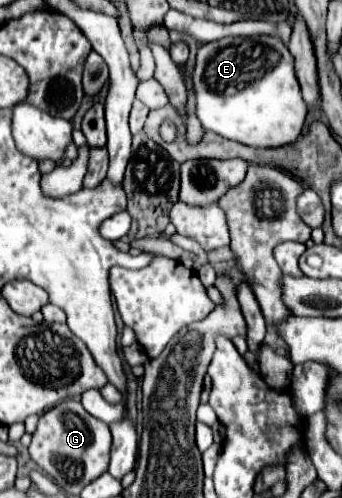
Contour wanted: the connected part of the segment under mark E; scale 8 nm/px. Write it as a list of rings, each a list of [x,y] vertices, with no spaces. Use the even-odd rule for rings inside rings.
[[[225,37],[205,43],[197,53],[197,67],[193,71],[197,117],[203,129],[251,147],[283,147],[283,143],[299,139],[307,117],[307,105],[303,103],[299,81],[295,79],[293,61],[293,55],[277,37]]]

